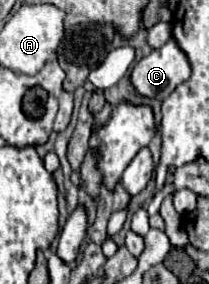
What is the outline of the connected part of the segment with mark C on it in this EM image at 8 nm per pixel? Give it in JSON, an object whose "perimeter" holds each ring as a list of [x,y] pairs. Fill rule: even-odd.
{"perimeter":[[[169,40],[163,48],[145,56],[131,72],[131,86],[143,98],[165,100],[181,82],[191,76],[191,66],[177,46]]]}

